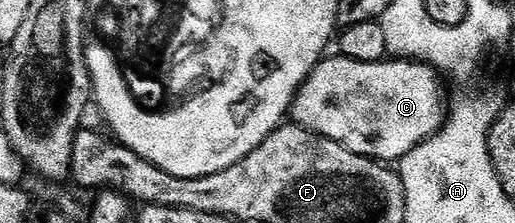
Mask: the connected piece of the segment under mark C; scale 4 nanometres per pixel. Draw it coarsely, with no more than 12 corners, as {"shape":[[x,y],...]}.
{"shape":[[335,54],[290,119],[376,162],[443,127],[443,84],[406,58]]}

